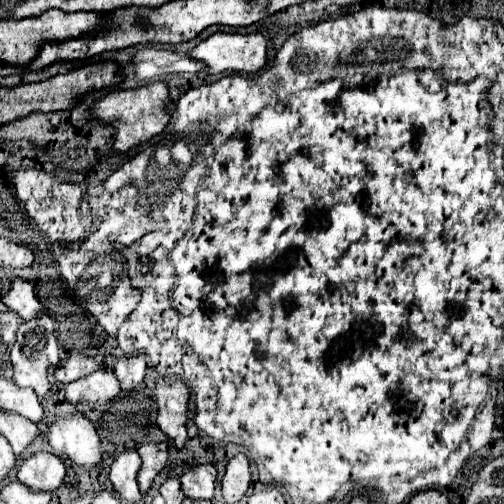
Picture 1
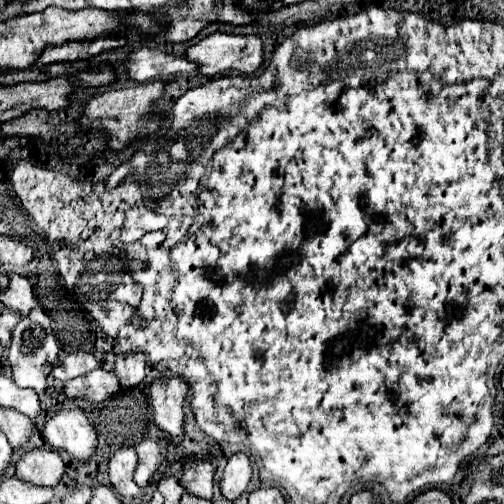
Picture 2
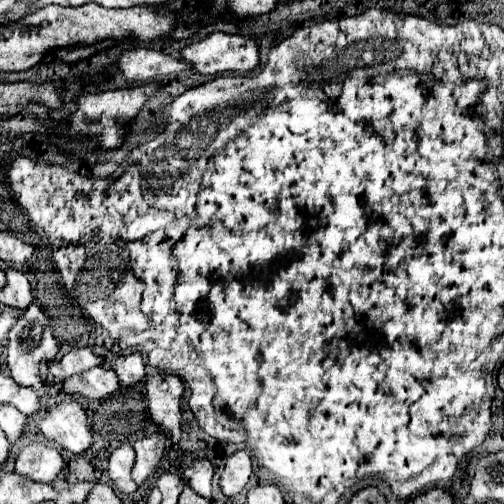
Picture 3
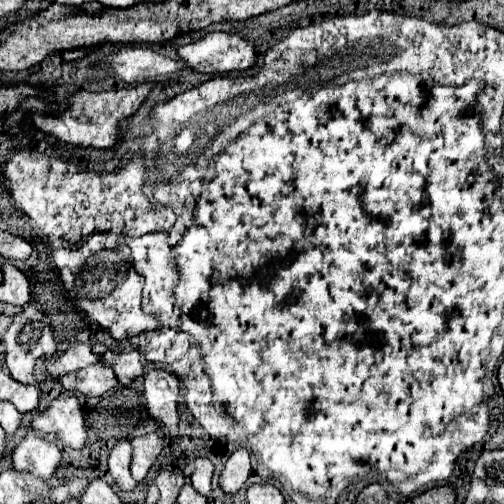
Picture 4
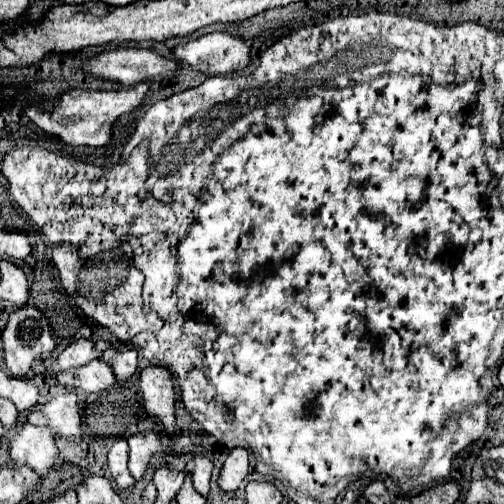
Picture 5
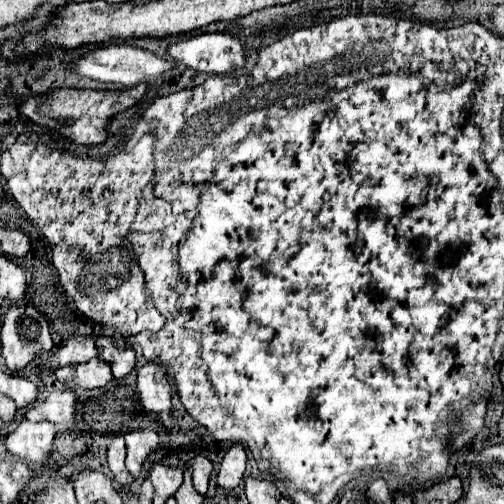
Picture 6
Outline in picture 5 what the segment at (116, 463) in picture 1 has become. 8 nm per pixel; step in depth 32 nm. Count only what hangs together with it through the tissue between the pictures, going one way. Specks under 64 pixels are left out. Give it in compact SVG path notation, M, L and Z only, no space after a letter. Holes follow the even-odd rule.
M120 436L114 440L108 452L108 468L118 488L132 488L134 484L134 478L130 476L126 462L128 462L128 444L126 444L126 438Z

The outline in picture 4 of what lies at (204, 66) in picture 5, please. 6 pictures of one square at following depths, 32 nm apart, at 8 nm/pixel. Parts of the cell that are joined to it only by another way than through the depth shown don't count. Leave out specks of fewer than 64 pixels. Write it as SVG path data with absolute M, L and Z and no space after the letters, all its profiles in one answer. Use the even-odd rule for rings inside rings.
M212 32L204 38L178 48L178 56L190 68L204 74L226 74L246 70L256 62L254 46L228 32Z

